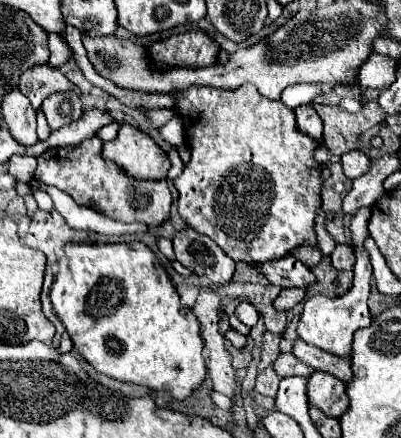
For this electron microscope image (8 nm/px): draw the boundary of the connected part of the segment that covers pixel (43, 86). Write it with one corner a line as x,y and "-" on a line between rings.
36,65
34,69
28,69
22,73
18,87
22,93
30,99
34,109
40,109
42,101
54,93
54,91
68,91
72,83
54,67
48,65

